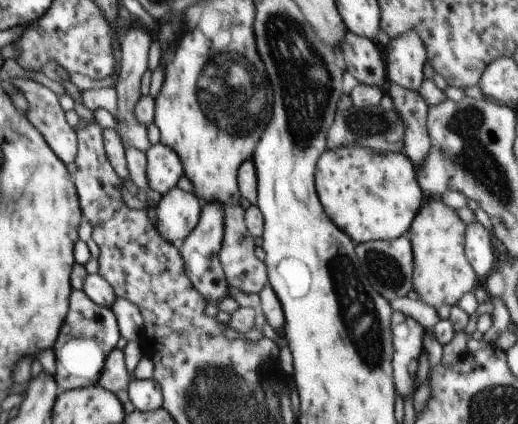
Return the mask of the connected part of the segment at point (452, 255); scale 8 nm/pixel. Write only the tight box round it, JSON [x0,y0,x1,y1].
[411,197,481,310]

